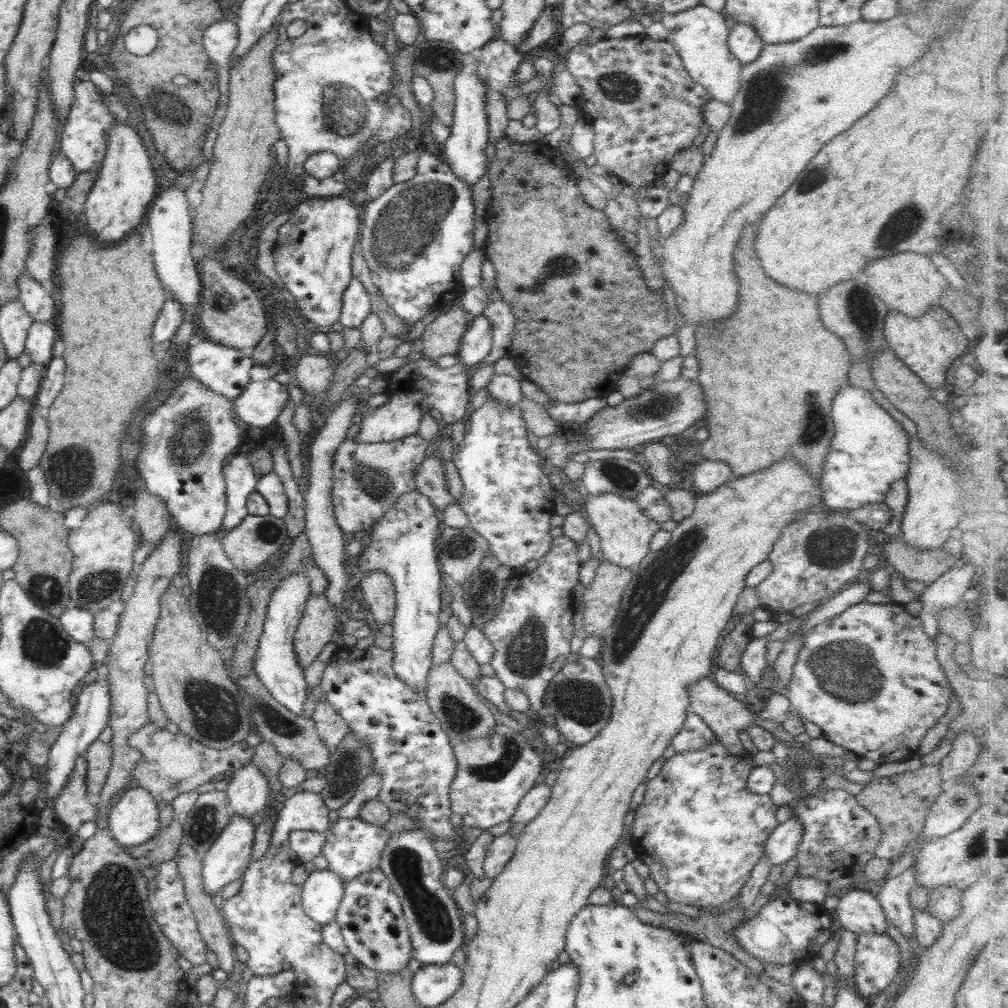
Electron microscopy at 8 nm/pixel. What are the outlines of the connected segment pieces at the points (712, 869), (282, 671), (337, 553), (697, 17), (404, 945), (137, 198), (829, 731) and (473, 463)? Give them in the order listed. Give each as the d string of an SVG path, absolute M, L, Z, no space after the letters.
M712 744L712 746L702 747L696 751L686 751L676 753L671 758L664 761L660 772L655 778L647 782L646 791L644 793L642 803L635 809L634 821L632 825L632 851L635 856L640 859L648 868L650 868L650 877L658 885L659 890L666 894L667 899L673 906L682 902L682 904L690 904L700 909L700 912L708 912L710 914L719 914L723 912L725 902L734 899L740 888L748 883L750 872L755 864L763 855L765 840L772 834L773 828L779 822L776 820L776 811L778 806L772 803L769 795L761 795L752 792L747 787L747 780L752 772L752 756L744 752L742 755L729 755L726 747L722 744Z
M292 573L281 577L272 592L267 606L263 630L254 659L254 670L267 691L291 713L305 716L304 703L307 700L307 683L304 670L298 665L294 650L294 634L302 619L306 601L310 596L309 580L304 573Z
M350 392L344 398L342 404L337 404L328 414L324 426L320 433L315 436L309 454L309 486L303 493L304 510L305 510L305 535L311 544L311 553L316 566L322 570L328 579L328 586L323 593L328 598L328 603L334 605L338 609L344 601L344 593L349 590L347 585L348 576L345 569L346 551L344 545L345 532L338 526L333 511L333 456L336 449L344 442L348 429L353 425L352 417L356 415L356 407L358 407L358 396L350 396Z
M698 4L682 12L663 11L660 22L668 31L665 40L679 52L688 74L706 88L712 99L730 105L740 88L742 62L728 48L730 29L726 27L723 14Z
M382 871L363 873L343 884L343 899L337 908L334 921L340 927L349 953L364 967L376 973L397 975L413 957L403 908Z
M116 122L108 132L104 164L97 170L98 177L85 202L86 220L92 236L110 244L124 240L130 232L142 230L144 213L156 198L156 174L152 170L153 152L144 144L136 130L124 122Z
M860 602L850 606L844 612L834 615L834 618L826 620L814 626L803 636L802 649L799 651L792 678L787 685L791 708L798 712L806 721L814 722L822 729L823 738L842 746L850 752L855 752L858 758L870 759L882 765L885 762L904 761L914 754L919 754L918 750L921 741L926 736L929 729L933 728L937 720L946 714L948 710L948 700L954 697L954 690L951 688L944 670L940 667L936 659L936 642L924 634L922 622L919 618L906 612L904 605L894 602L888 604L868 604Z
M488 397L485 403L478 409L474 410L471 414L469 421L467 422L466 427L468 430L466 431L462 442L457 446L452 455L451 461L454 462L456 468L458 468L458 472L460 478L462 479L464 486L464 493L462 493L462 497L460 499L456 499L456 503L464 512L466 516L468 516L468 526L472 528L472 530L478 533L482 538L485 538L490 545L489 550L492 554L507 567L510 567L517 573L518 568L524 566L526 562L530 562L530 560L537 560L537 562L543 558L543 556L550 550L553 535L552 531L554 527L550 525L550 518L555 514L555 490L553 489L551 478L542 473L542 469L540 468L541 463L544 462L543 458L540 455L540 452L535 452L532 447L530 447L530 443L526 437L527 428L525 422L522 420L521 410L519 407L509 407L508 405L503 405L499 403L496 399Z

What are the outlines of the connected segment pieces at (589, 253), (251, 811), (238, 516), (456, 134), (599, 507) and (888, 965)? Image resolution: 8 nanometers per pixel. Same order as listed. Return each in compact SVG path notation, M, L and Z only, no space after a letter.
M508 137L498 141L495 147L496 154L489 168L491 201L484 215L489 233L483 249L486 258L495 268L496 287L510 305L512 316L515 316L515 334L512 335L506 356L516 363L522 377L538 385L552 401L570 404L594 397L606 400L616 387L620 371L626 369L631 358L641 352L650 352L657 340L675 334L679 320L668 314L664 299L648 287L644 281L642 266L636 263L634 250L622 245L605 212L592 208L583 199L577 186L578 176L574 174L574 168L565 163L558 148L550 147L544 141L517 143Z
M253 762L237 768L226 786L228 802L235 814L250 819L270 803L269 784Z
M249 454L231 456L223 468L227 509L221 534L236 528L247 514L249 496L256 492L258 477L249 461Z
M476 58L474 62L466 64L454 77L453 89L455 94L452 132L446 140L444 155L446 164L462 180L466 186L472 188L485 174L488 174L486 166L486 147L490 140L488 117L486 114L486 93L485 80L479 73L480 64Z
M612 492L602 494L584 493L585 503L583 514L590 526L596 530L600 537L601 550L604 552L604 561L624 567L636 568L650 550L649 544L652 537L660 530L660 523L649 519L638 506L635 500L624 498Z
M886 933L857 935L854 986L859 994L878 995L892 983L901 966L898 945Z

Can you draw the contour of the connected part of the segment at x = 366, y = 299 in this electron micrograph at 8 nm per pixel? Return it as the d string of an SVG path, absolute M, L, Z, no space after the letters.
M358 277L351 278L342 295L340 324L346 328L359 328L371 313L371 298Z

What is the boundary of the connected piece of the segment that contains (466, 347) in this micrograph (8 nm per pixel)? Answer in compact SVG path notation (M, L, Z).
M484 313L476 315L467 326L461 342L460 358L462 362L460 364L466 365L467 368L477 365L488 356L493 345L491 320Z

